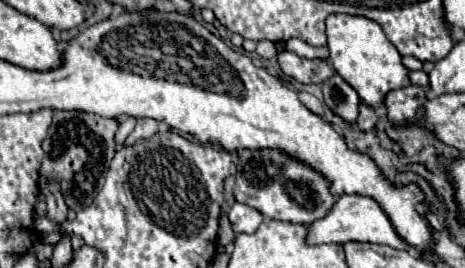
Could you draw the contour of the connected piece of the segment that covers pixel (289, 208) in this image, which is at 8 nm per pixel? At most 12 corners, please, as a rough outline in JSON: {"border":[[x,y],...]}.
{"border":[[280,149],[240,151],[234,197],[262,215],[312,223],[330,181]]}

